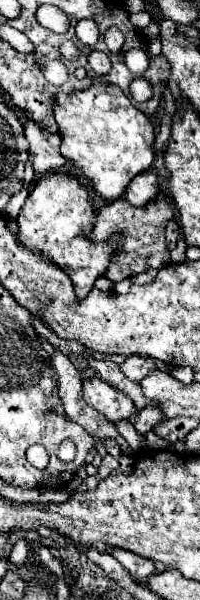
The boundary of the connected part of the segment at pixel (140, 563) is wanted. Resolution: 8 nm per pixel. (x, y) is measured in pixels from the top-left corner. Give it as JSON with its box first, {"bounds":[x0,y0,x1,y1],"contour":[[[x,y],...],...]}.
{"bounds":[109,548,155,582],"contour":[[[109,548],[109,554],[121,562],[121,566],[133,576],[135,582],[143,582],[149,574],[155,572],[153,562],[145,560],[143,556],[137,556],[135,552],[129,552],[123,548]]]}

